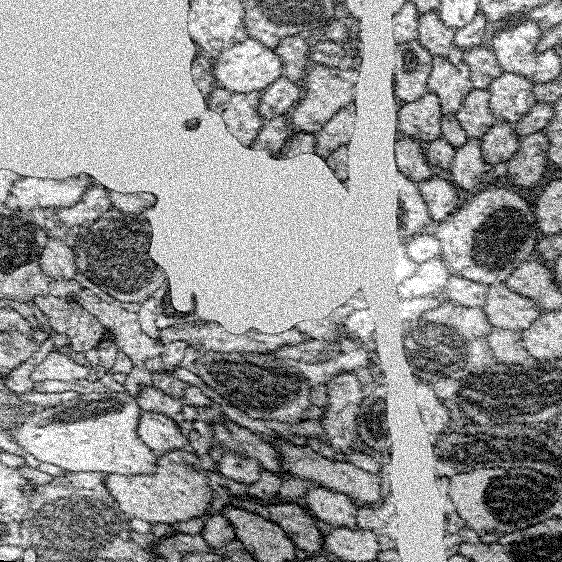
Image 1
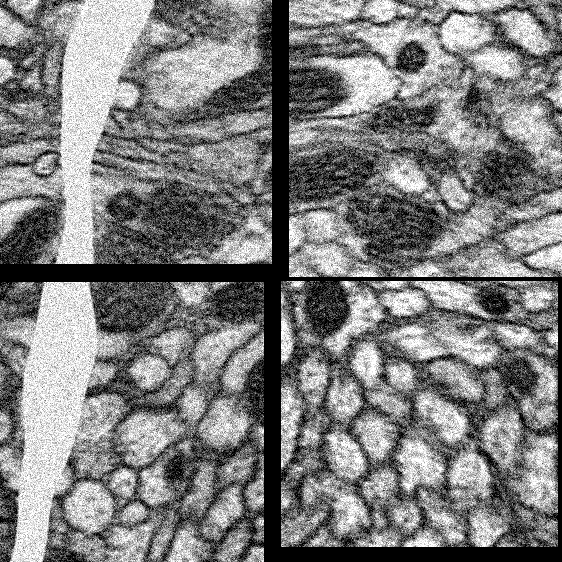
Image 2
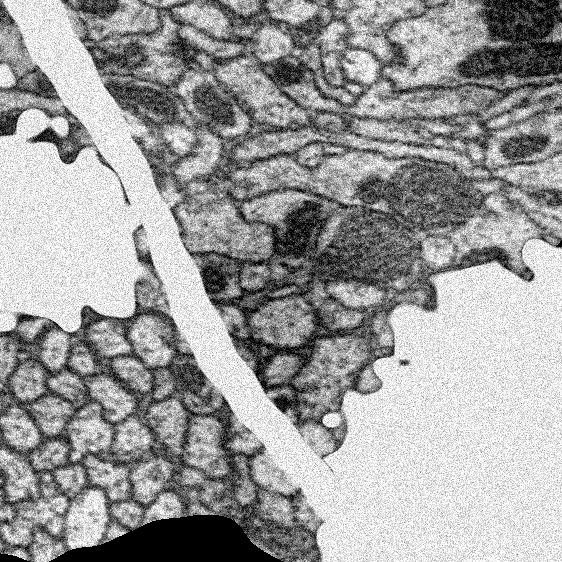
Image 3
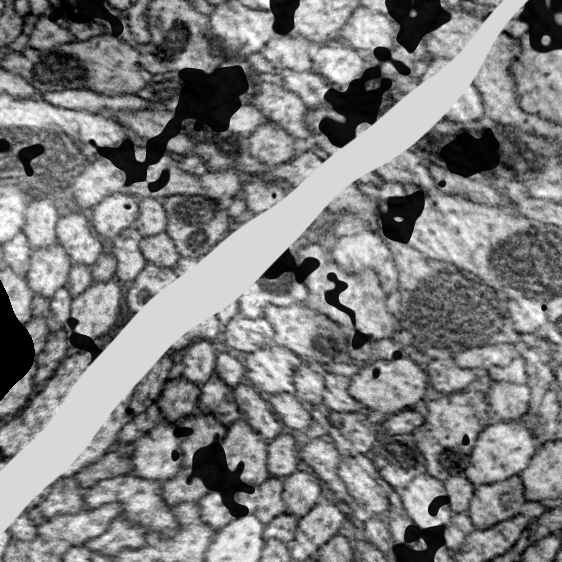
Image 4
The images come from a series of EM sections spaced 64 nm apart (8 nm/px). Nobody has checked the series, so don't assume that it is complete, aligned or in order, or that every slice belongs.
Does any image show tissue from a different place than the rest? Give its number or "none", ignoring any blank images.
none

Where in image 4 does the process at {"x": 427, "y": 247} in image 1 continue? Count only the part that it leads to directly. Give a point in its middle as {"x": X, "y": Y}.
{"x": 246, "y": 335}

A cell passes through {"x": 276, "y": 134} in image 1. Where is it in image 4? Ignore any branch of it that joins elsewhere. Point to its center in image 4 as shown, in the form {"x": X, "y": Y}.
{"x": 409, "y": 421}

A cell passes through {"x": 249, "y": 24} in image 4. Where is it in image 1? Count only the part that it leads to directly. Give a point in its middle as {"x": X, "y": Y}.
{"x": 357, "y": 545}

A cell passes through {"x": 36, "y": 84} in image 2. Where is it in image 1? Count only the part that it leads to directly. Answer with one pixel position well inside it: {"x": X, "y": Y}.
{"x": 199, "y": 435}

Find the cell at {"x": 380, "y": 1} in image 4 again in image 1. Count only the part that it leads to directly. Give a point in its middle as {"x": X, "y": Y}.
{"x": 217, "y": 530}

